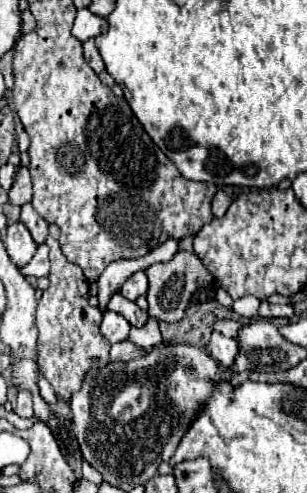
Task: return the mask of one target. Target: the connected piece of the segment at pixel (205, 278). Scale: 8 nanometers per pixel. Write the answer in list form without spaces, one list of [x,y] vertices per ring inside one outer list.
[[[177,252],[171,262],[153,264],[145,270],[145,274],[149,278],[149,290],[145,294],[145,298],[149,302],[147,312],[151,318],[159,318],[159,322],[165,322],[165,324],[183,320],[193,292],[199,286],[207,286],[213,282],[213,274],[203,266],[203,262],[193,252]]]

